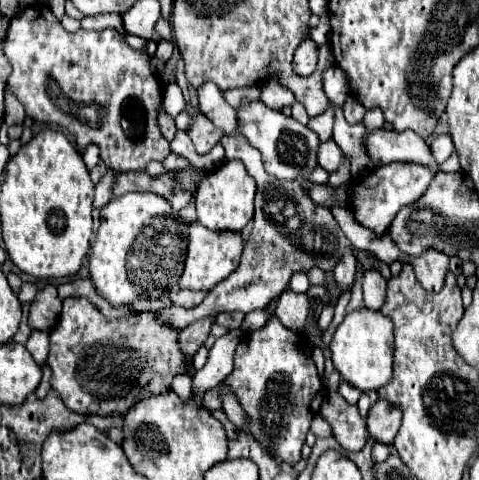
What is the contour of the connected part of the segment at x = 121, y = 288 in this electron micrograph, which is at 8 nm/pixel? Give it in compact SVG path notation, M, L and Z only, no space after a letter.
M127 193L111 199L101 209L101 225L89 253L91 283L115 307L133 301L153 301L177 287L185 253L185 227L171 213L171 205L153 193Z

